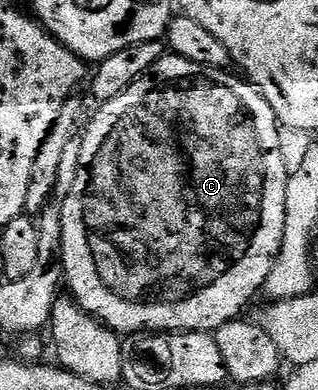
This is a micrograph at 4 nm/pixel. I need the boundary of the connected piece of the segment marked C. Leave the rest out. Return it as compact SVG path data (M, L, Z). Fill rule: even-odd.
M164 54L163 57L148 70L144 76L137 78L133 86L126 88L117 98L102 101L98 105L99 113L87 124L87 133L81 136L81 158L79 159L79 169L77 170L77 182L73 182L73 190L69 190L69 198L61 201L63 213L61 214L61 238L63 239L63 274L66 287L76 304L80 304L89 315L100 320L106 328L112 328L113 331L120 334L138 334L141 332L150 332L152 334L162 334L165 332L210 332L225 326L230 320L240 319L247 308L247 303L255 295L264 291L264 284L274 268L275 260L278 258L279 251L282 248L282 236L285 234L286 218L286 184L288 174L281 158L281 142L278 138L280 123L275 118L275 111L269 106L267 99L259 93L258 88L246 79L238 80L235 76L230 76L230 71L222 68L210 68L201 66L197 62L189 62L185 58L174 54Z

